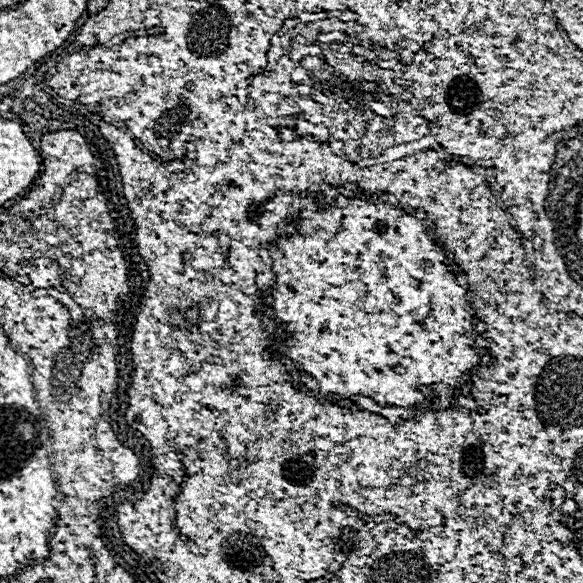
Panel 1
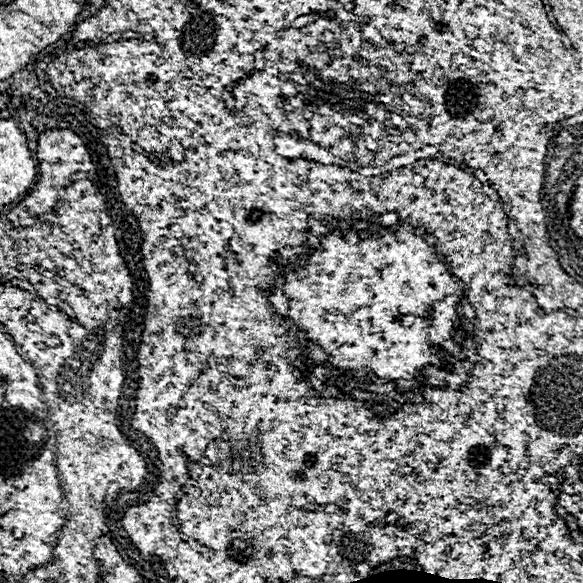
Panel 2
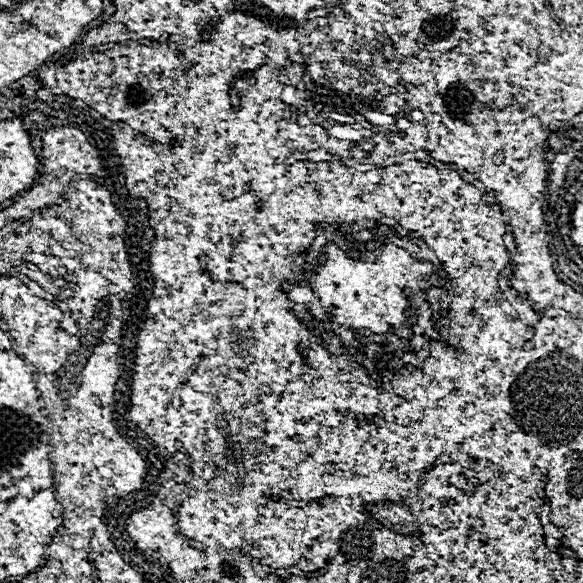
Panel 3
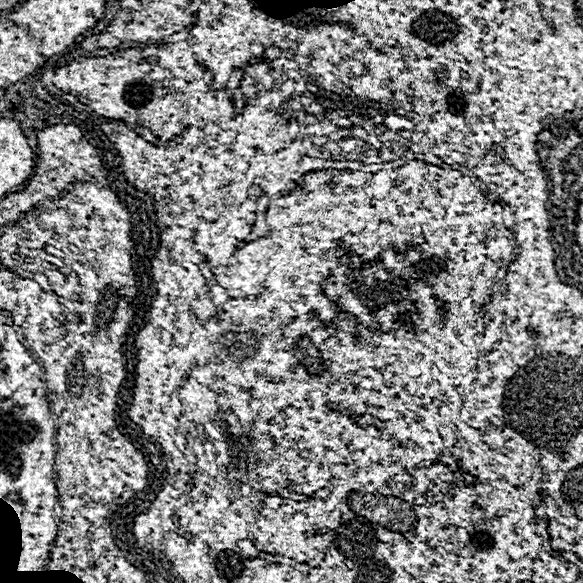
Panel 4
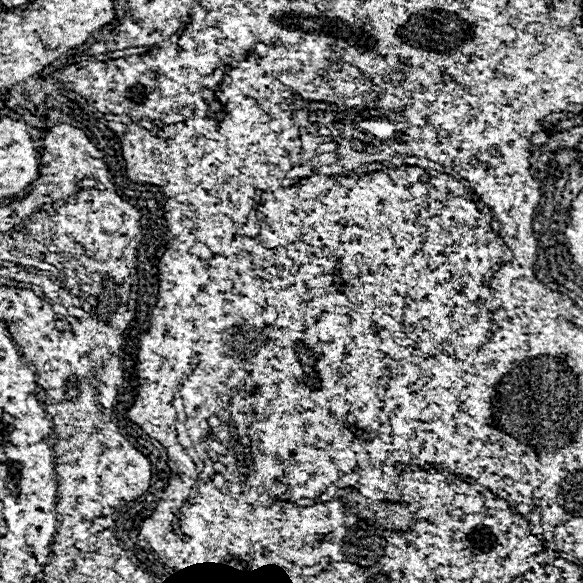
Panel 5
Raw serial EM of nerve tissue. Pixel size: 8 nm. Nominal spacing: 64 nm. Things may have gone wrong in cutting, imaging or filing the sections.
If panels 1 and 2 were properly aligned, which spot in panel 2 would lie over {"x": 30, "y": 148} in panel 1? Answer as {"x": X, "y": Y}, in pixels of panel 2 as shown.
{"x": 26, "y": 149}

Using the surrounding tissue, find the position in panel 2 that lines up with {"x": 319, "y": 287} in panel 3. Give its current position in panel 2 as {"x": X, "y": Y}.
{"x": 322, "y": 296}

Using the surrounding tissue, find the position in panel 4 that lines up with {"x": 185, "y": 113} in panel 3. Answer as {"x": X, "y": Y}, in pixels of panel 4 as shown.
{"x": 190, "y": 113}

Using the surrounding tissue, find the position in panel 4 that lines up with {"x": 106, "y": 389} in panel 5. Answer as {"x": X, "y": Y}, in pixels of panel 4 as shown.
{"x": 109, "y": 387}

